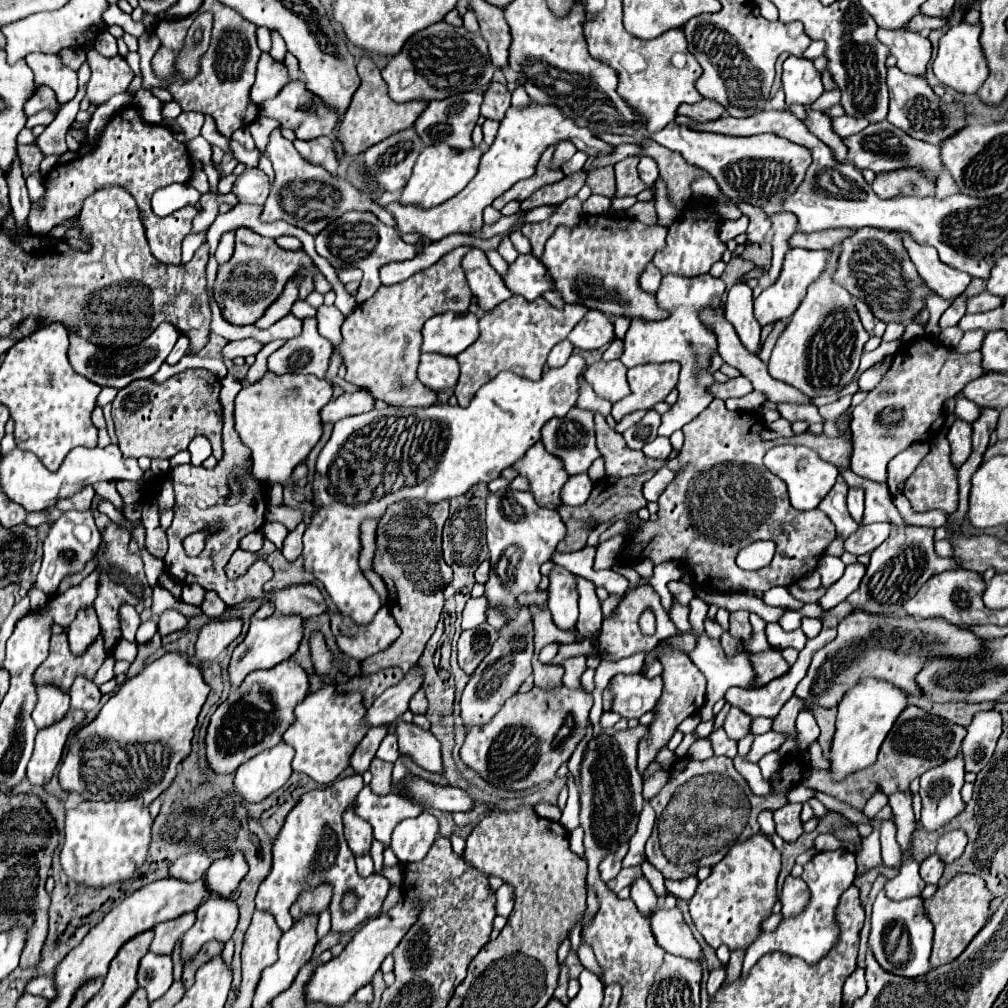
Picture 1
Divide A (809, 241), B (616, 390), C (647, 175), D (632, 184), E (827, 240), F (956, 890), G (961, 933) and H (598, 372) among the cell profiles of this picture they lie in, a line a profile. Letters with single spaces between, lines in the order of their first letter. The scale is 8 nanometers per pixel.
A E
B H
C
D
F G

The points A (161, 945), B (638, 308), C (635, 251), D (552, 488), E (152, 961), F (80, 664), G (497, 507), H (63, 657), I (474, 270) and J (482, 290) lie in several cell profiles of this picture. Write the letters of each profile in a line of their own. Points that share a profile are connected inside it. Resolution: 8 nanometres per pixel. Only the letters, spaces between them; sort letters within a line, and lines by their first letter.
A
B C
D
E
F H
G
I J

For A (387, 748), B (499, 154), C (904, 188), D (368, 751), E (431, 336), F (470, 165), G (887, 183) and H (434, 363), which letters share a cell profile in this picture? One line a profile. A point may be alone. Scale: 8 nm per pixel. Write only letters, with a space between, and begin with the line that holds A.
A
B
C G
D
E
F
H

